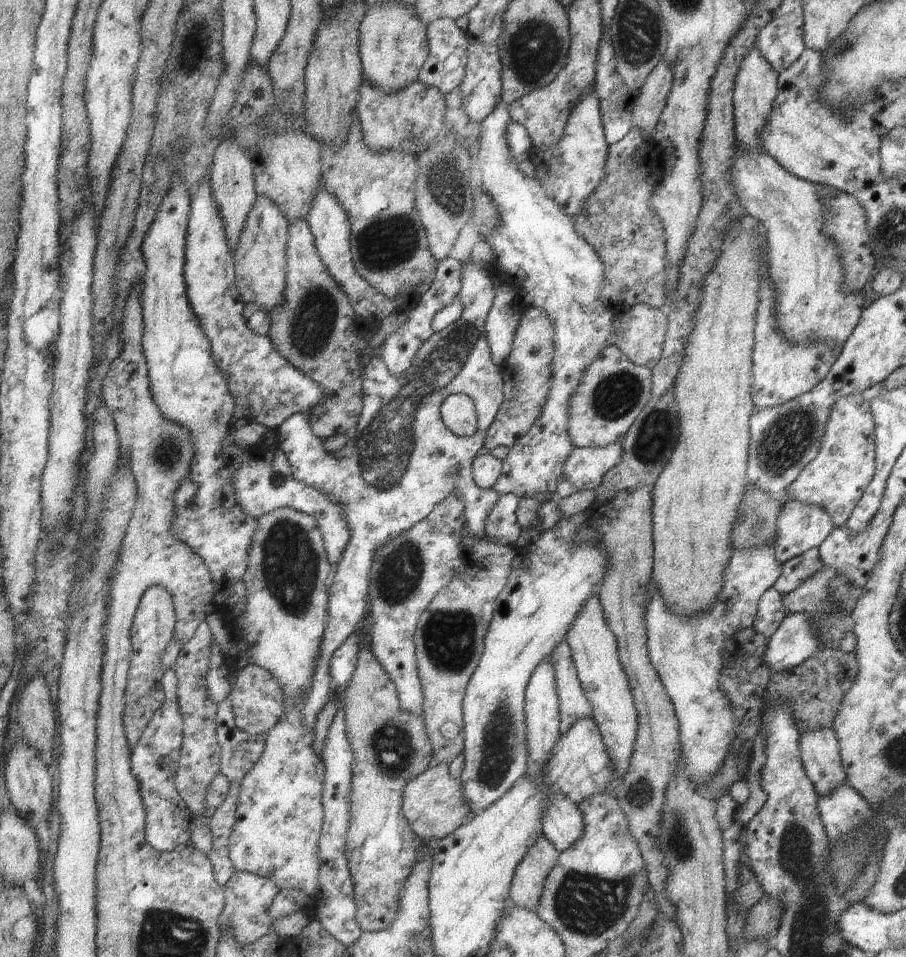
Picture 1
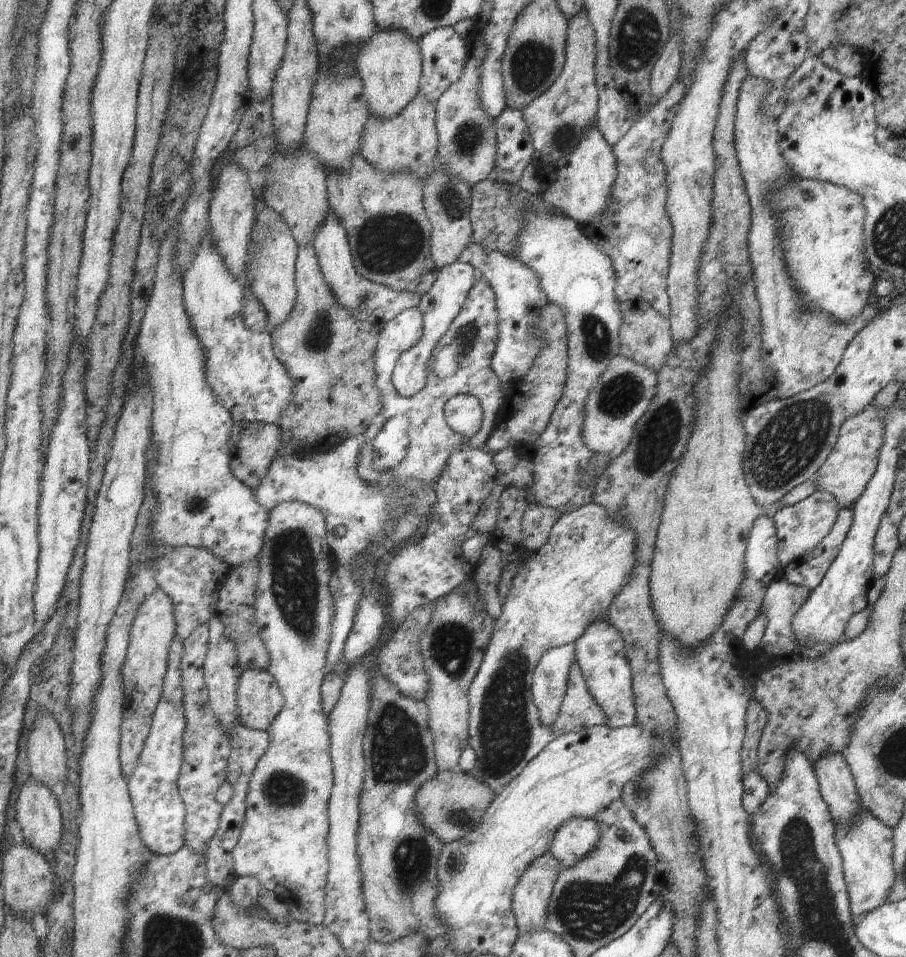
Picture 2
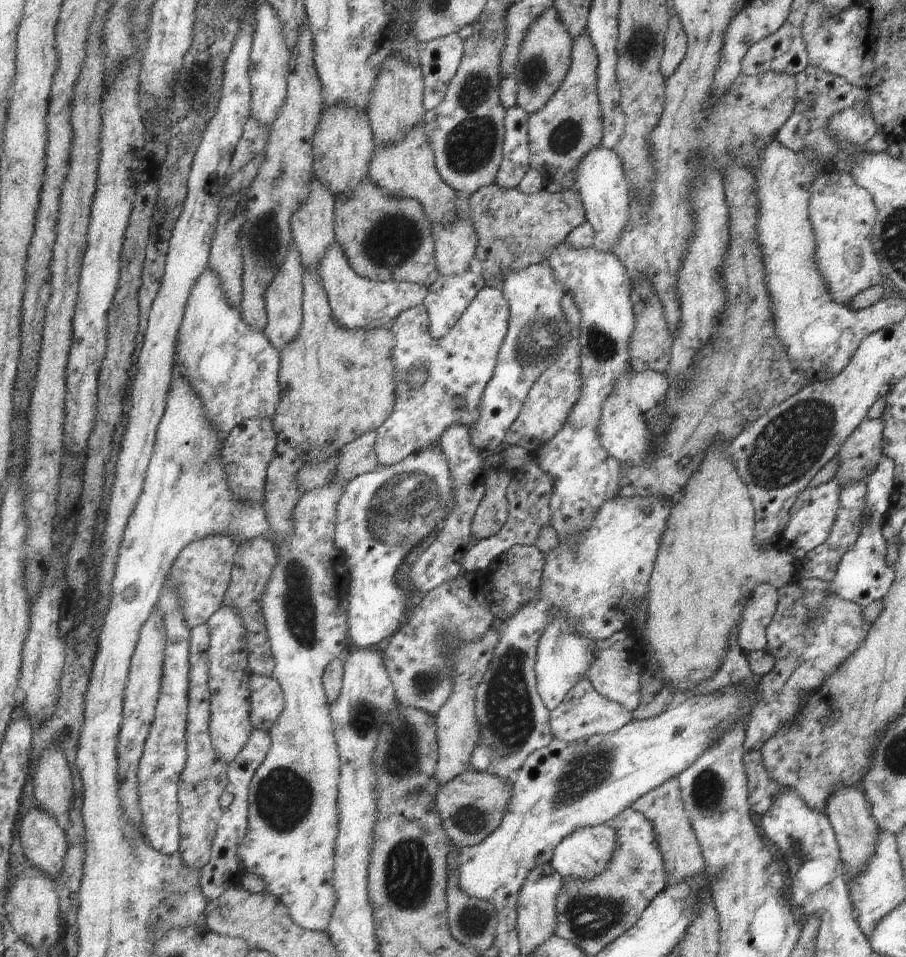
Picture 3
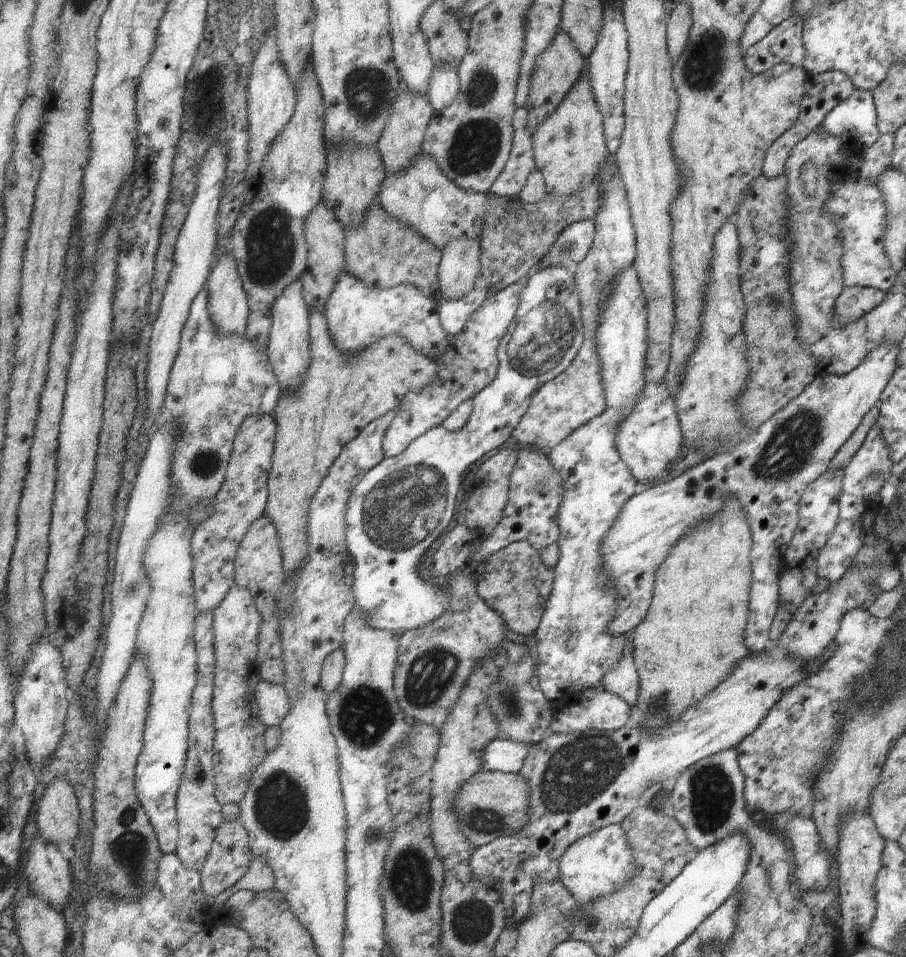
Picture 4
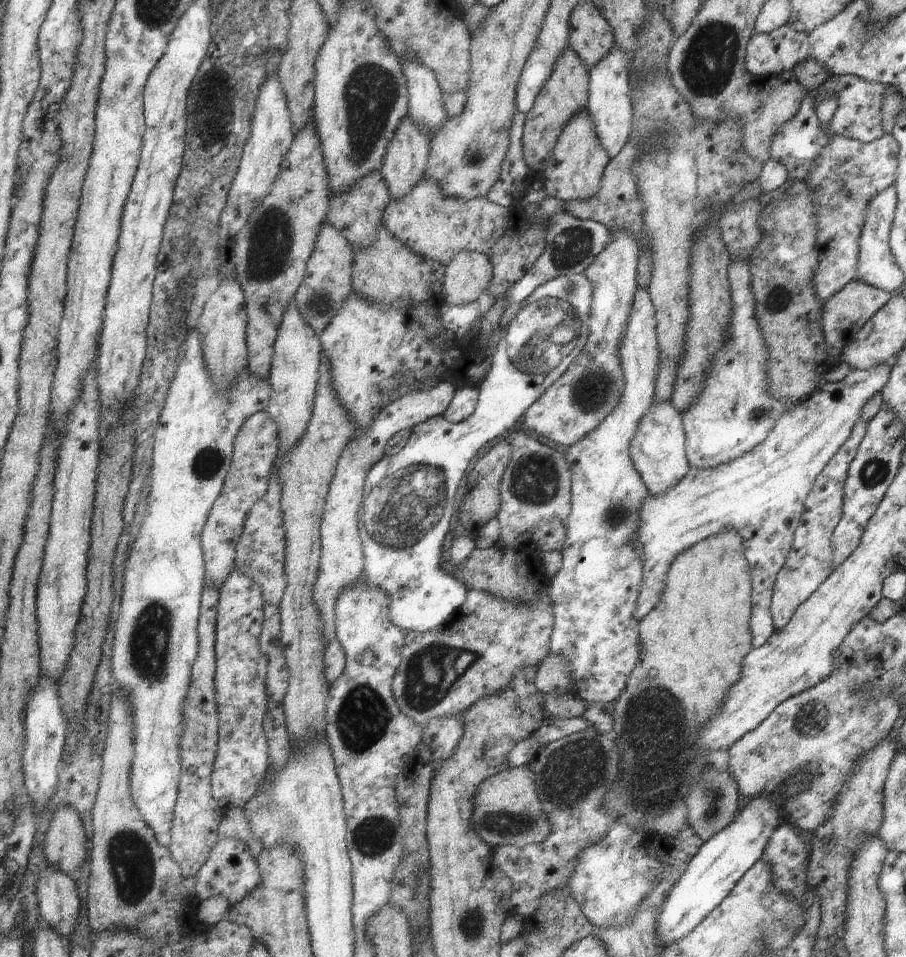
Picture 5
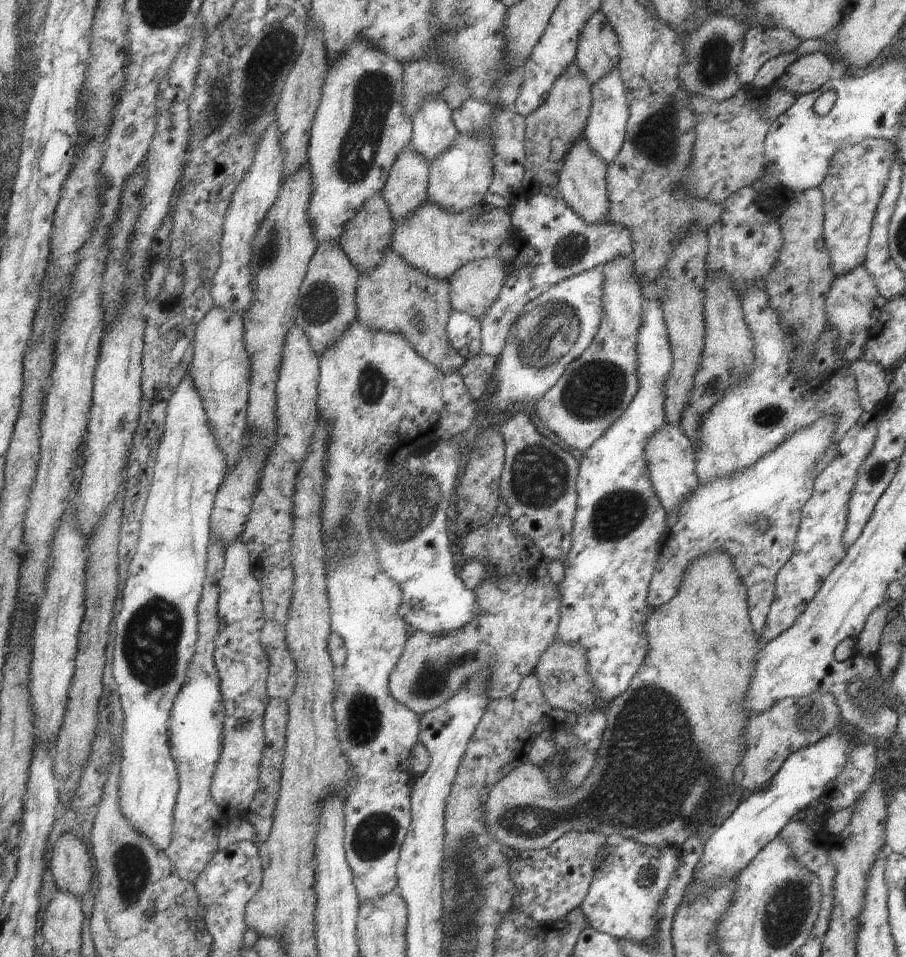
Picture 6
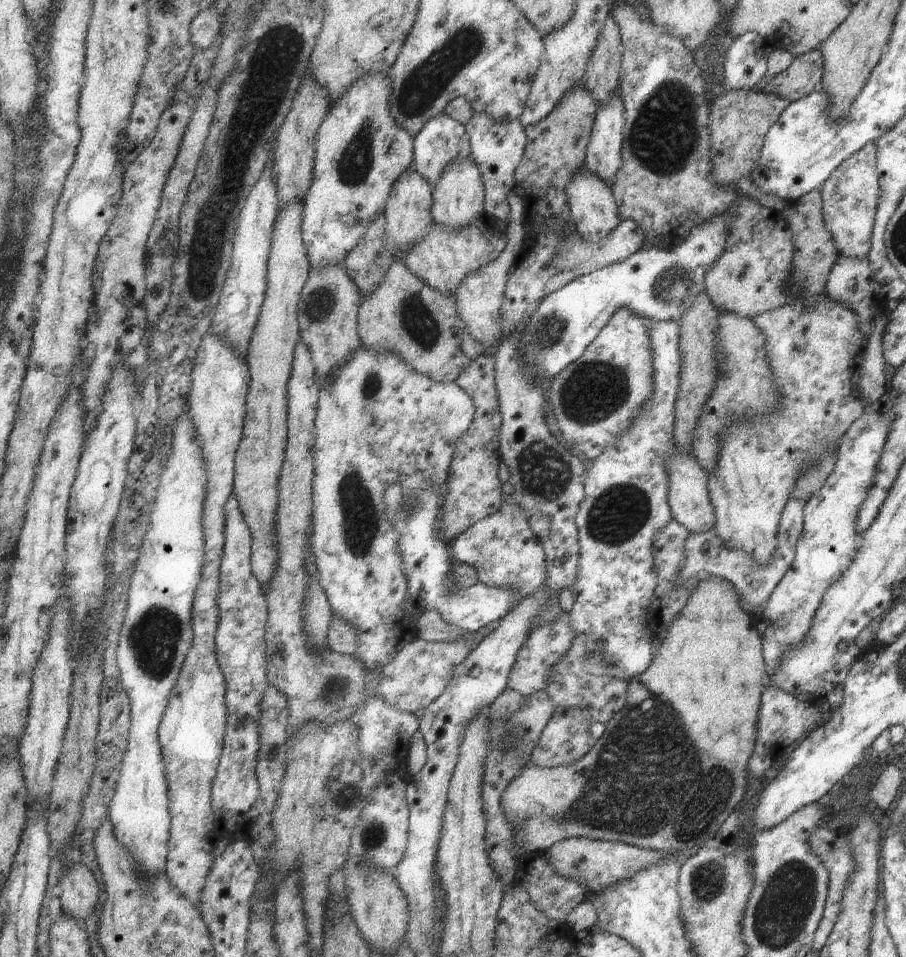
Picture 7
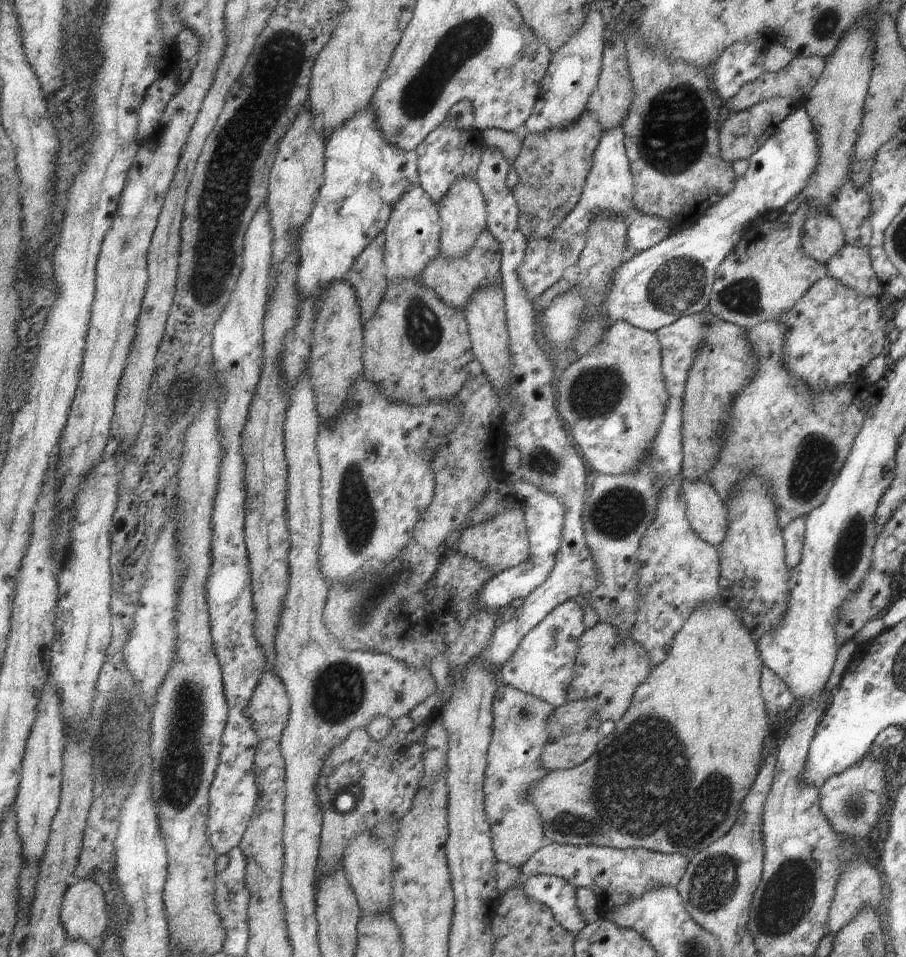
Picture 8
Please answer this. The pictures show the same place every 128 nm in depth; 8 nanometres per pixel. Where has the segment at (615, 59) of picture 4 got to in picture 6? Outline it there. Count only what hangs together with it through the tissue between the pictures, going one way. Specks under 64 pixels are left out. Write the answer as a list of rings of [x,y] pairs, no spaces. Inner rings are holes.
[[[615,68],[597,84],[592,85],[594,103],[591,108],[590,119],[587,121],[585,137],[589,148],[601,156],[601,160],[611,166],[618,159],[622,146],[627,138],[628,123],[631,116],[630,99],[626,84],[623,84],[621,70]]]

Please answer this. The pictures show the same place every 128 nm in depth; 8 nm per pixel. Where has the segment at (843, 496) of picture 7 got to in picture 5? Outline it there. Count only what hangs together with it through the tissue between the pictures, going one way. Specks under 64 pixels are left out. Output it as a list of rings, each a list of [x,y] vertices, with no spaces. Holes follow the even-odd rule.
[[[858,419],[849,438],[839,446],[839,450],[828,460],[823,470],[815,477],[813,486],[803,503],[801,522],[793,531],[791,548],[786,554],[783,566],[775,575],[772,595],[770,598],[770,617],[773,632],[781,630],[791,620],[797,607],[809,598],[815,588],[831,574],[833,567],[833,552],[831,552],[831,533],[841,518],[843,500],[842,488],[845,482],[849,463],[854,459],[857,447],[865,436],[867,422]]]

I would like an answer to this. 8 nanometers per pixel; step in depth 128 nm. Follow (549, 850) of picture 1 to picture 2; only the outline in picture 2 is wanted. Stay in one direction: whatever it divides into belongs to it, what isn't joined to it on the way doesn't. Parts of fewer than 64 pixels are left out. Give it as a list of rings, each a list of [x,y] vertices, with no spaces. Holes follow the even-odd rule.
[[[547,852],[523,874],[513,895],[513,908],[520,934],[546,929],[549,916],[547,908],[561,869],[561,862],[551,852]]]

